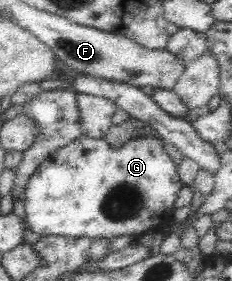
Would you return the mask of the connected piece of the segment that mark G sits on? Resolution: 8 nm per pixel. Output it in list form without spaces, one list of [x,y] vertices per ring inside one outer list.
[[[77,93],[78,122],[80,122],[81,137],[72,141],[66,147],[58,149],[45,159],[28,180],[23,191],[23,203],[26,209],[25,224],[29,230],[42,236],[64,237],[126,237],[133,239],[148,231],[163,231],[172,221],[178,191],[184,183],[176,171],[176,165],[168,156],[165,143],[157,137],[148,139],[132,139],[119,149],[107,145],[105,137],[113,126],[113,117],[118,106],[111,100],[101,96]]]

